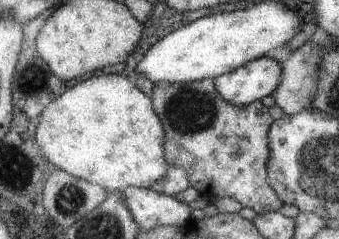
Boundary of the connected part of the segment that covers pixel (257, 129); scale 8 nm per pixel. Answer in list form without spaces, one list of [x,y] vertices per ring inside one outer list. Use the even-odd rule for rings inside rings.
[[[215,79],[185,84],[161,81],[154,84],[151,97],[155,110],[164,123],[165,154],[168,163],[173,167],[183,167],[189,173],[190,184],[203,197],[231,197],[257,213],[280,210],[285,202],[271,186],[268,177],[271,154],[269,131],[274,121],[273,116],[269,114],[269,108],[263,102],[255,101],[242,107],[229,103],[218,92]]]

